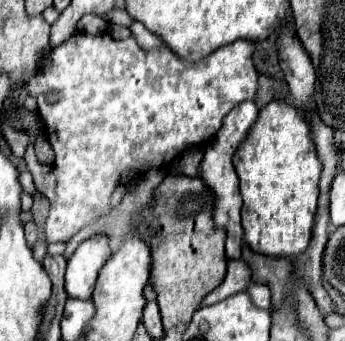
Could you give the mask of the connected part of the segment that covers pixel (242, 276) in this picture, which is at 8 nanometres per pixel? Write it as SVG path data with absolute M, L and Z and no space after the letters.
M227 260L227 276L225 280L211 292L205 296L203 306L211 306L217 304L221 300L225 300L227 296L233 296L235 292L241 292L249 286L251 282L251 270L243 260Z

